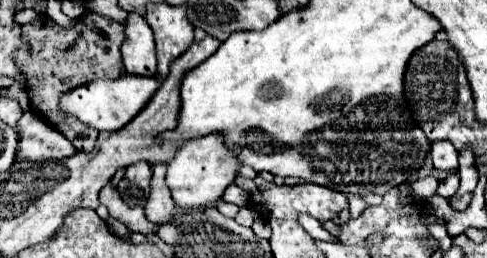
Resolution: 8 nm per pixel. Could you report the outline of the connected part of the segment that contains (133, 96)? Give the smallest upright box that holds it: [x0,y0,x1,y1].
[61,75,163,131]

